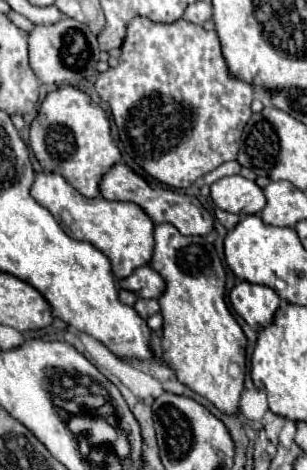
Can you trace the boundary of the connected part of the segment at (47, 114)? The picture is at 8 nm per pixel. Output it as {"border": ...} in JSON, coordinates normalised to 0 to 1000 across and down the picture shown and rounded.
{"border":[[[199,183],[147,204],[147,213],[134,217],[127,238],[94,272],[94,311],[114,328],[114,336],[127,340],[127,349],[140,353],[140,362],[199,370],[251,409],[264,409],[283,421],[322,417],[316,396],[322,396],[329,374],[368,349],[381,349],[394,340],[394,323],[362,289],[362,264],[355,264],[349,238],[322,221],[309,221],[270,191],[257,191],[244,183]]]}

